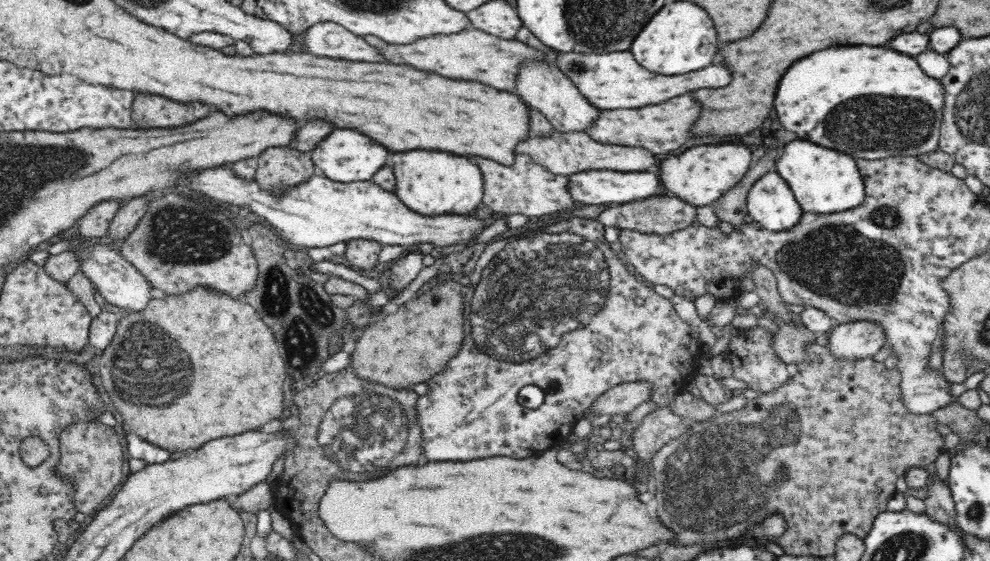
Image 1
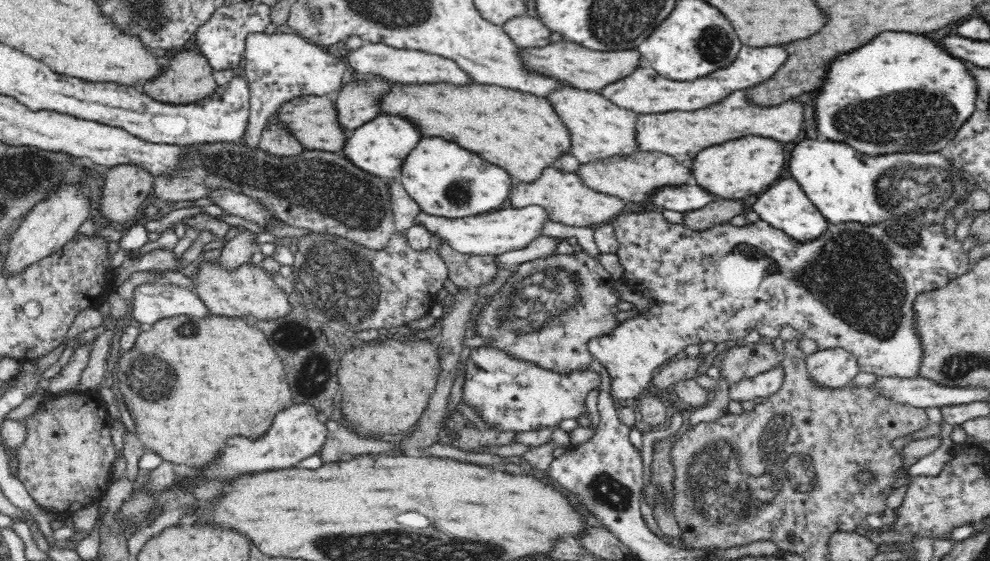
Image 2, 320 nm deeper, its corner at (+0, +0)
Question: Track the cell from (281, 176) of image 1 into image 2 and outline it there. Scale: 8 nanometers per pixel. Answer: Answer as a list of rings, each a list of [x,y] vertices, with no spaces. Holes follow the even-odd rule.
[[[276,122],[266,125],[262,134],[259,149],[276,158],[292,158],[300,156],[305,148],[288,133],[283,126]]]

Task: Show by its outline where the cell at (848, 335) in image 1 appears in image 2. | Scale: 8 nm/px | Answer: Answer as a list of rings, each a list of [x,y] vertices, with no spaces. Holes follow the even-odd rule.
[[[843,346],[818,349],[808,358],[812,378],[825,387],[841,387],[861,372],[856,354]]]

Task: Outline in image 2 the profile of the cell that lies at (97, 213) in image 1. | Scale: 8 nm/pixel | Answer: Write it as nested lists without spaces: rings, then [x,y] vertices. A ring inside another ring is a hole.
[[[124,164],[122,166],[116,166],[115,168],[109,168],[106,176],[102,178],[102,190],[100,190],[100,198],[98,198],[98,210],[100,210],[100,216],[102,216],[102,223],[104,218],[104,224],[115,222],[118,226],[120,224],[126,224],[130,222],[138,214],[138,208],[142,206],[142,202],[146,200],[146,197],[153,189],[154,179],[148,171],[140,169],[137,166]]]

